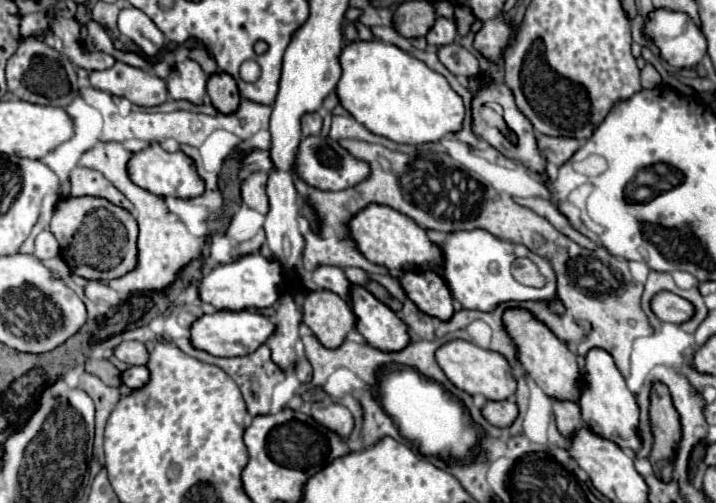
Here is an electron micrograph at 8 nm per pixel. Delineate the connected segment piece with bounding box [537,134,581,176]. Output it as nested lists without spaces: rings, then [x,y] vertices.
[[[537,134],[537,146],[539,146],[541,156],[547,160],[547,170],[545,172],[549,176],[553,176],[555,170],[563,162],[567,162],[581,144],[575,138],[555,138],[555,136]]]

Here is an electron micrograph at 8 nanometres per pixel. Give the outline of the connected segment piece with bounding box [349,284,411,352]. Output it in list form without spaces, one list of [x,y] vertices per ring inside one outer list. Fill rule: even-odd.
[[[351,284],[351,304],[357,316],[355,330],[375,348],[397,352],[409,344],[407,326],[383,302],[379,302],[365,286]]]

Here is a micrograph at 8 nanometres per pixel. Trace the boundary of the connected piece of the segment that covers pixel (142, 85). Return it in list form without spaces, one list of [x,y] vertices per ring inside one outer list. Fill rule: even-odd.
[[[117,62],[107,70],[91,70],[89,84],[95,90],[123,96],[137,106],[157,106],[167,100],[165,80],[125,62]]]

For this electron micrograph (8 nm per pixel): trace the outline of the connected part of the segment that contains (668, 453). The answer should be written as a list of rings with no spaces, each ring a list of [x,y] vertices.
[[[653,382],[649,400],[649,422],[653,432],[653,448],[649,454],[649,462],[657,478],[669,482],[673,472],[673,452],[681,438],[679,416],[671,404],[669,390],[667,386],[663,386],[663,382]]]

